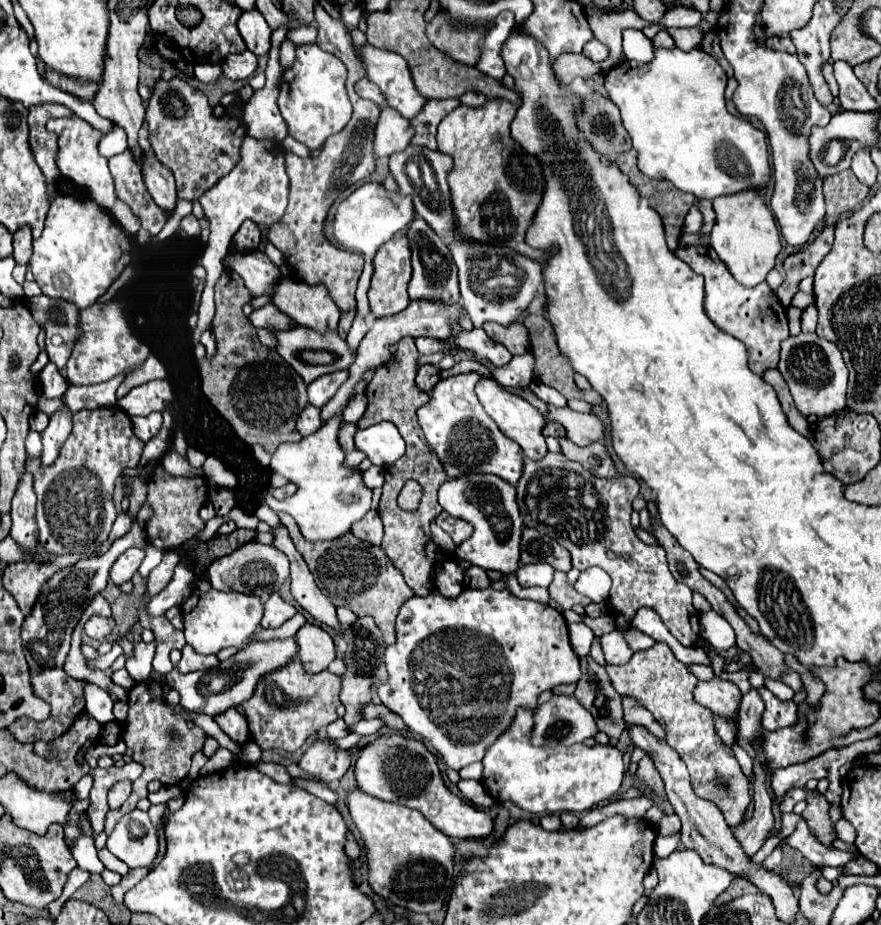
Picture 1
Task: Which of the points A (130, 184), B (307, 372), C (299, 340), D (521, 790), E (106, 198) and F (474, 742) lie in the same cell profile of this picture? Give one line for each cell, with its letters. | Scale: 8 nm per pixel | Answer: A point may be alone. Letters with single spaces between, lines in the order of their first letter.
A
B C
D
E
F

